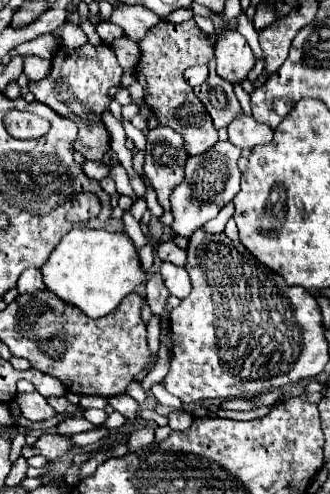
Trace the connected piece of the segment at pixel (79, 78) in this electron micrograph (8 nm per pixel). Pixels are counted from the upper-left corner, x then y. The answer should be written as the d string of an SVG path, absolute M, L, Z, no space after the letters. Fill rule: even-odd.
M86 43L78 49L62 47L52 59L50 73L42 81L32 81L30 91L34 93L36 101L48 105L58 115L78 125L78 137L74 143L76 151L80 151L90 161L102 161L104 153L110 151L110 137L102 125L102 111L110 107L112 97L108 95L108 89L120 83L120 75L122 67L118 65L110 45L92 47L90 43ZM76 99L80 101L80 105L76 105Z

